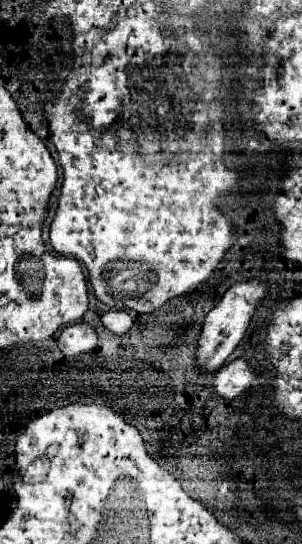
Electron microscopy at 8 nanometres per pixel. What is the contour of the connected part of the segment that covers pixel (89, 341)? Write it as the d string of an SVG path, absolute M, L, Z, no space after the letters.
M79 322L79 324L71 324L71 326L63 328L57 342L59 342L59 350L65 356L85 354L97 346L97 334L89 324Z

